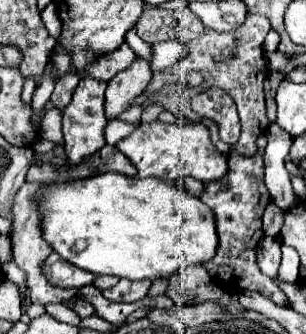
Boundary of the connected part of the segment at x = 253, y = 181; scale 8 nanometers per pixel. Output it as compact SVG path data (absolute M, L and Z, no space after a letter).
M235 152L229 154L229 172L225 178L215 180L215 182L207 182L205 194L203 196L211 196L207 200L207 206L215 212L217 216L217 234L219 234L219 250L215 254L213 260L209 260L205 264L207 272L211 276L217 276L221 280L227 280L227 284L231 288L239 288L239 290L255 290L261 294L267 294L267 298L271 298L273 302L289 302L287 296L277 288L277 284L265 276L255 260L255 248L261 236L261 216L267 208L267 204L271 202L271 194L263 182L263 172L265 172L265 164L261 156L239 156Z

